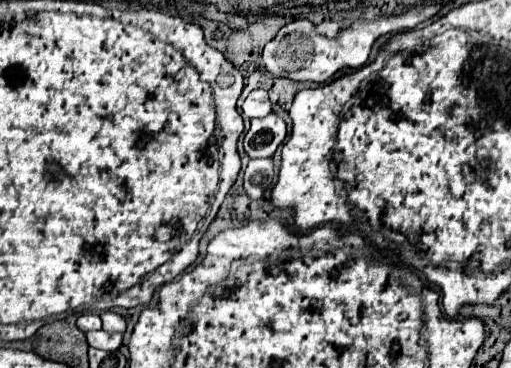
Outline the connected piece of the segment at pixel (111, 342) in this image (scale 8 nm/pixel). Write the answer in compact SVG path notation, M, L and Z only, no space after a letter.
M88 331L86 333L90 347L104 349L104 351L116 351L122 345L120 333L106 333L106 331Z

